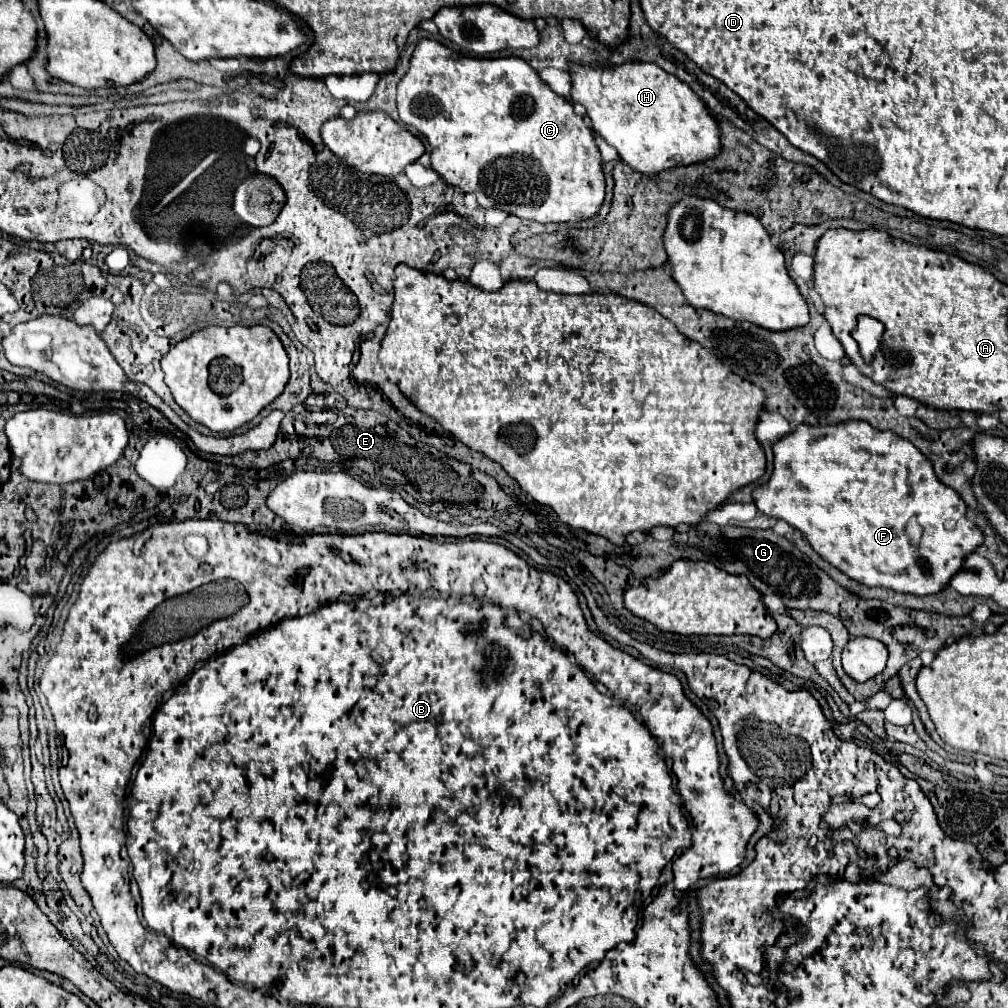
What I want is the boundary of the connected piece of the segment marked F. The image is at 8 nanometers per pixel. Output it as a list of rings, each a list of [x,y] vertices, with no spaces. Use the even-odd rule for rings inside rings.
[[[850,420],[850,422],[842,422],[842,424],[834,424],[834,426],[808,426],[802,424],[798,426],[792,434],[784,436],[782,440],[778,440],[774,444],[774,472],[768,484],[760,486],[754,490],[754,502],[758,506],[760,512],[764,512],[766,516],[772,518],[782,518],[786,520],[790,526],[798,528],[804,538],[810,542],[810,546],[832,566],[836,566],[838,570],[842,570],[848,578],[866,584],[866,586],[884,586],[896,592],[908,592],[908,594],[916,594],[916,596],[926,596],[926,594],[938,594],[942,592],[948,584],[950,578],[962,570],[964,560],[968,554],[972,554],[982,542],[984,542],[984,534],[982,530],[966,516],[966,504],[960,498],[960,494],[956,490],[952,490],[950,486],[938,482],[930,460],[912,446],[912,442],[900,438],[894,432],[882,432],[878,428],[872,428],[868,422],[858,422],[858,420]]]

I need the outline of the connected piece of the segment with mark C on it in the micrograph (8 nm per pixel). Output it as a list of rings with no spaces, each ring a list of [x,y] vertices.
[[[424,38],[398,84],[398,114],[406,126],[422,132],[430,142],[432,170],[450,186],[476,194],[482,208],[498,208],[536,222],[582,222],[600,212],[606,180],[590,126],[522,58],[464,58],[452,54],[440,42]]]

